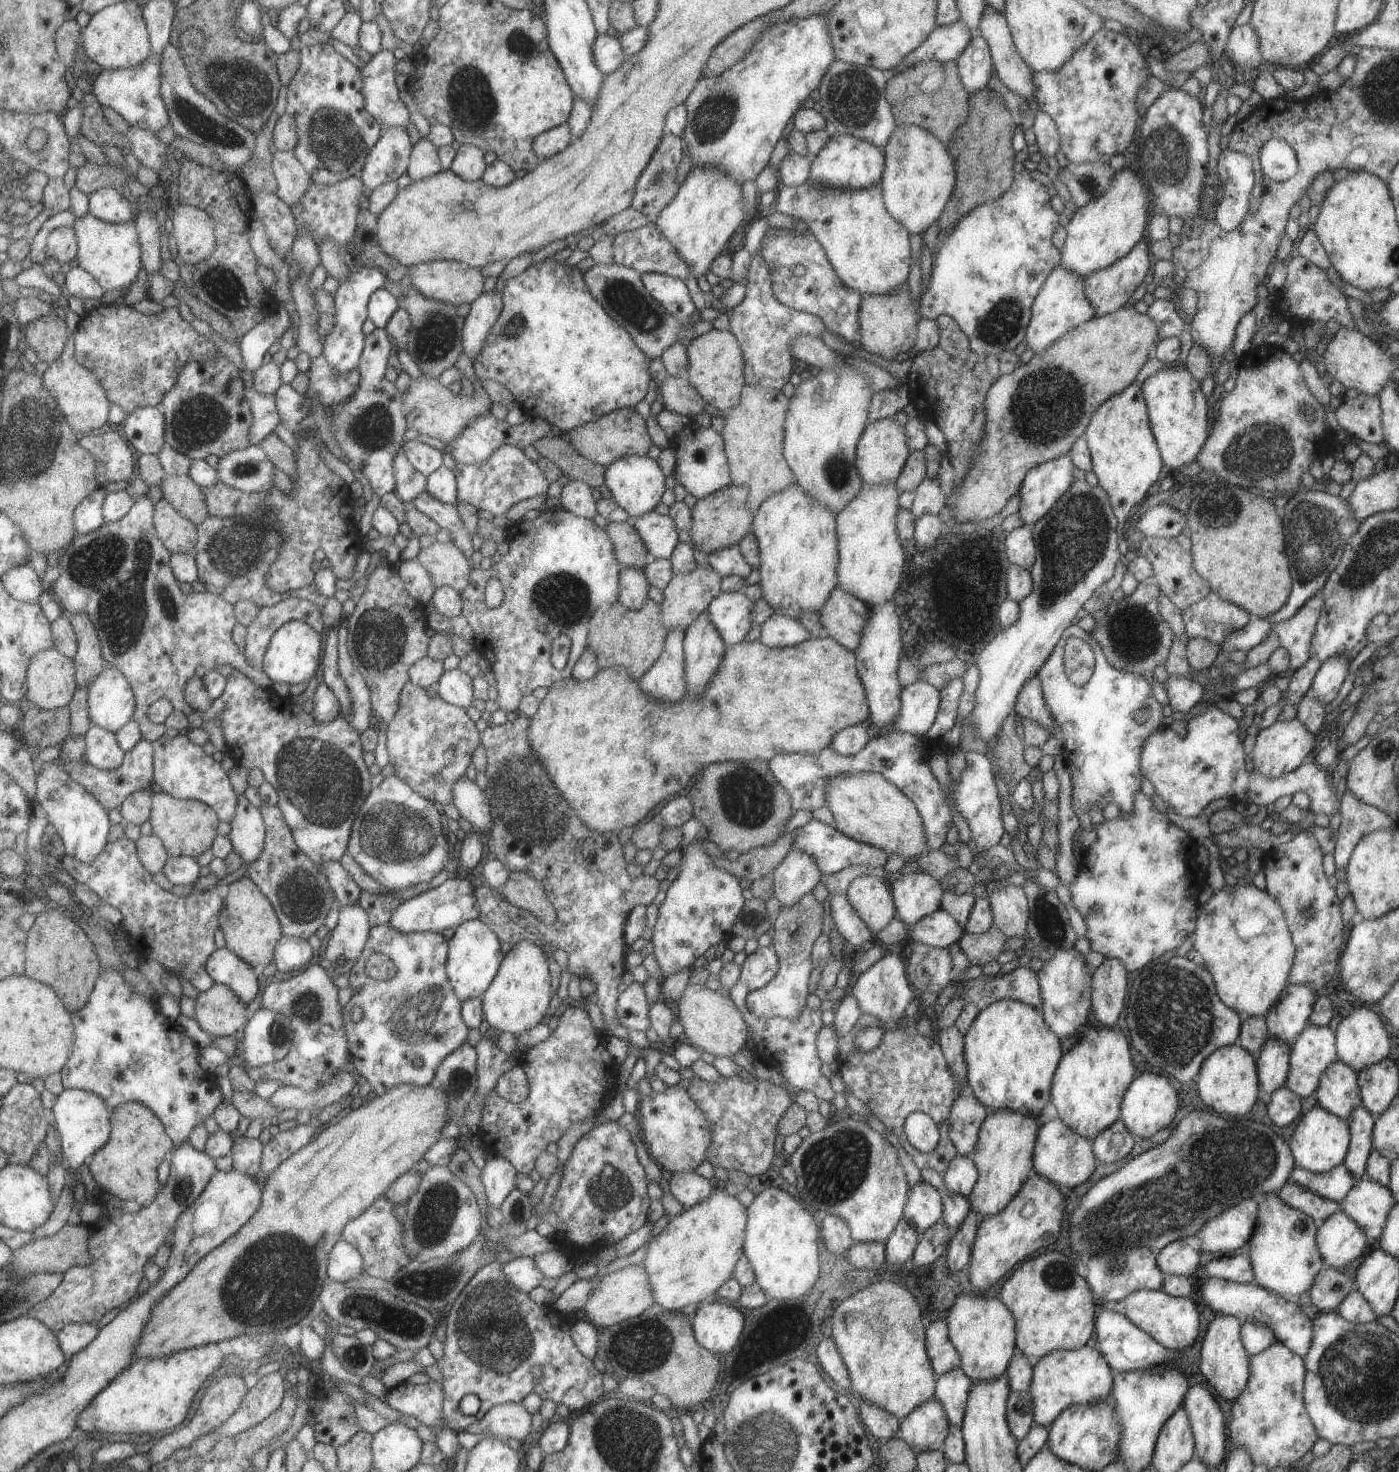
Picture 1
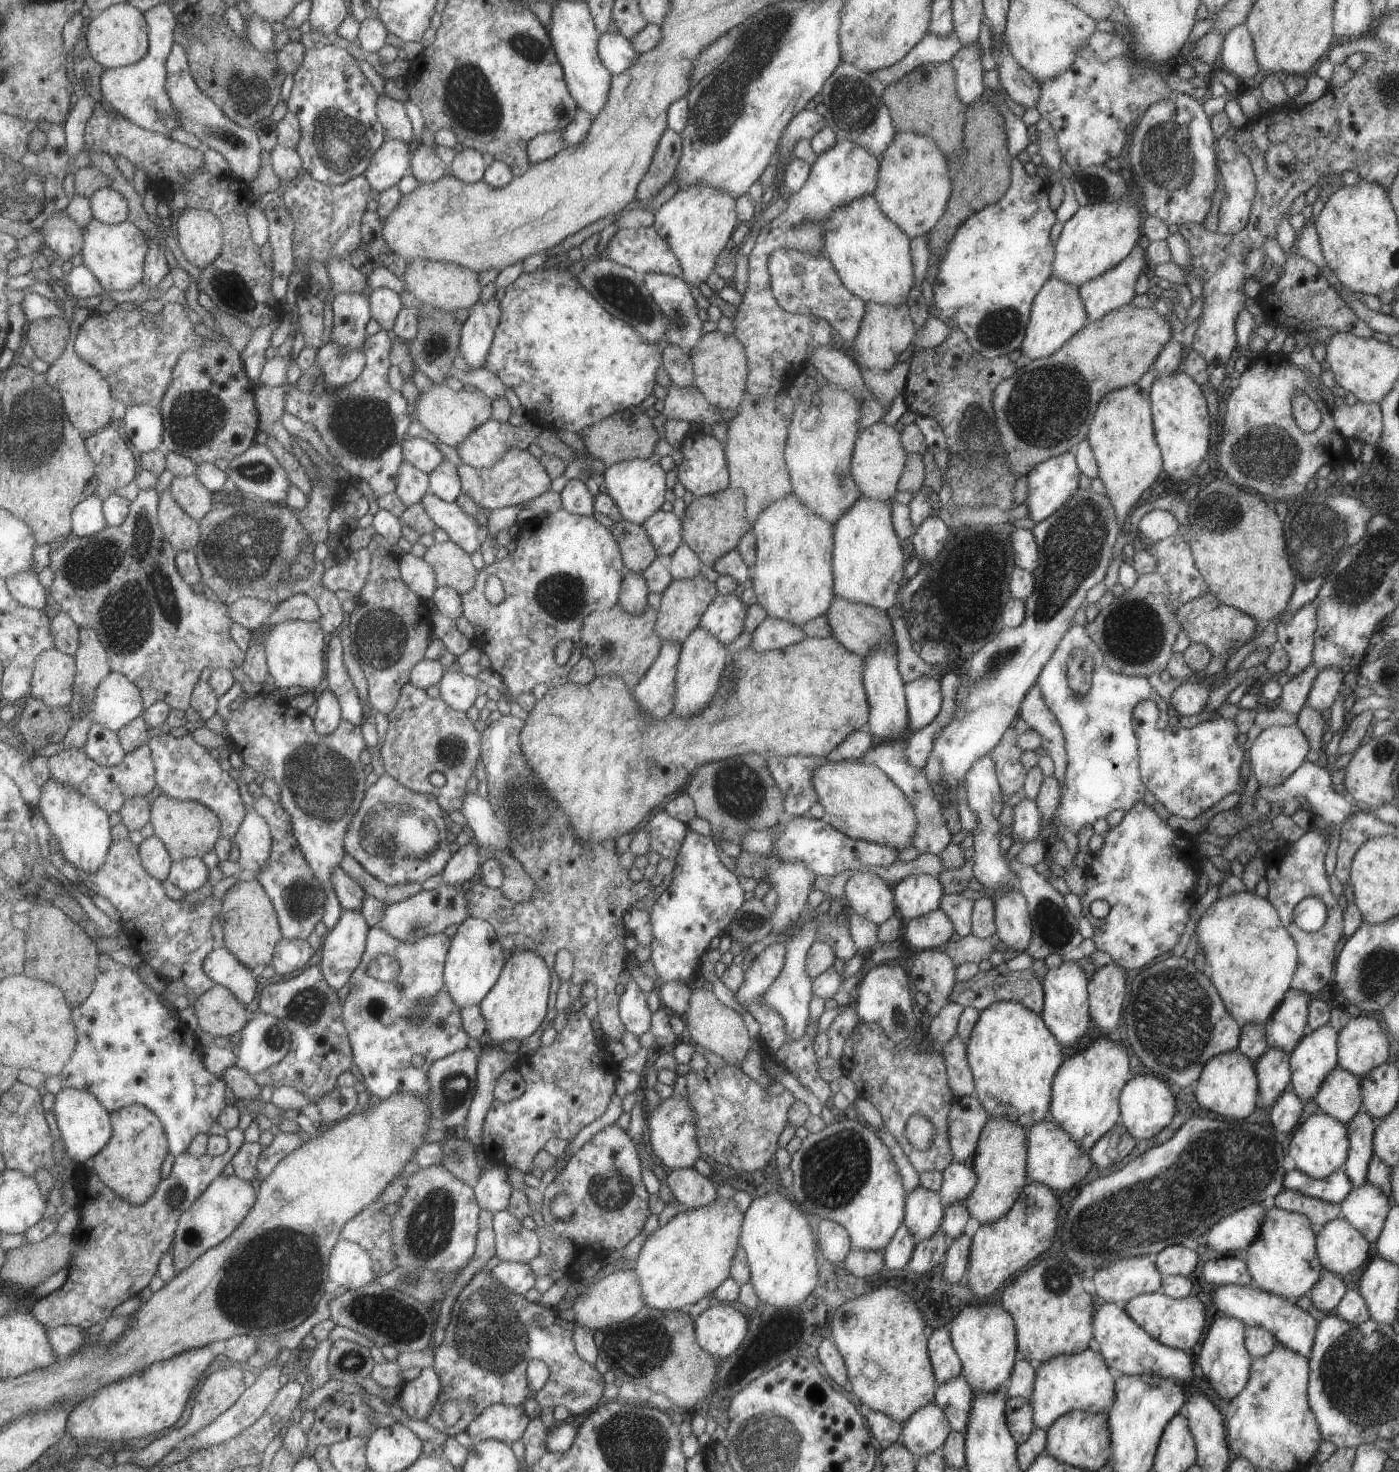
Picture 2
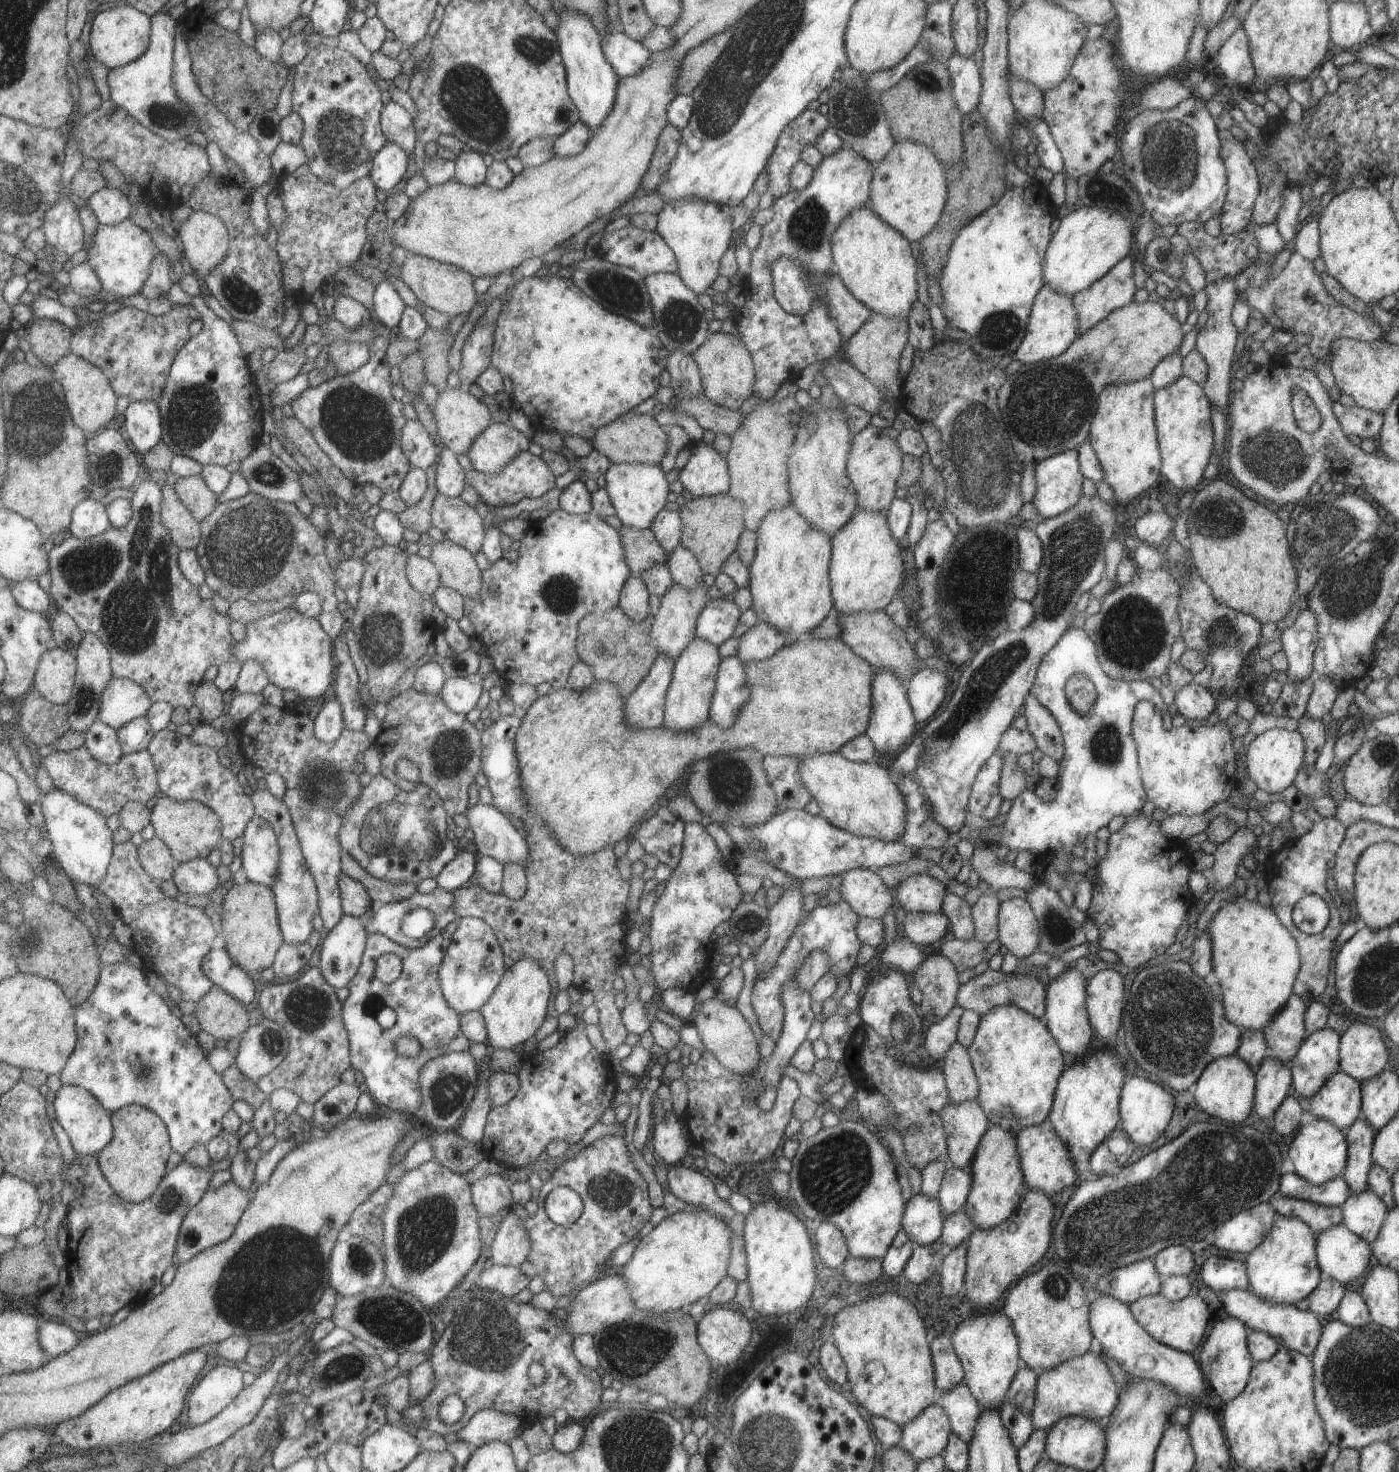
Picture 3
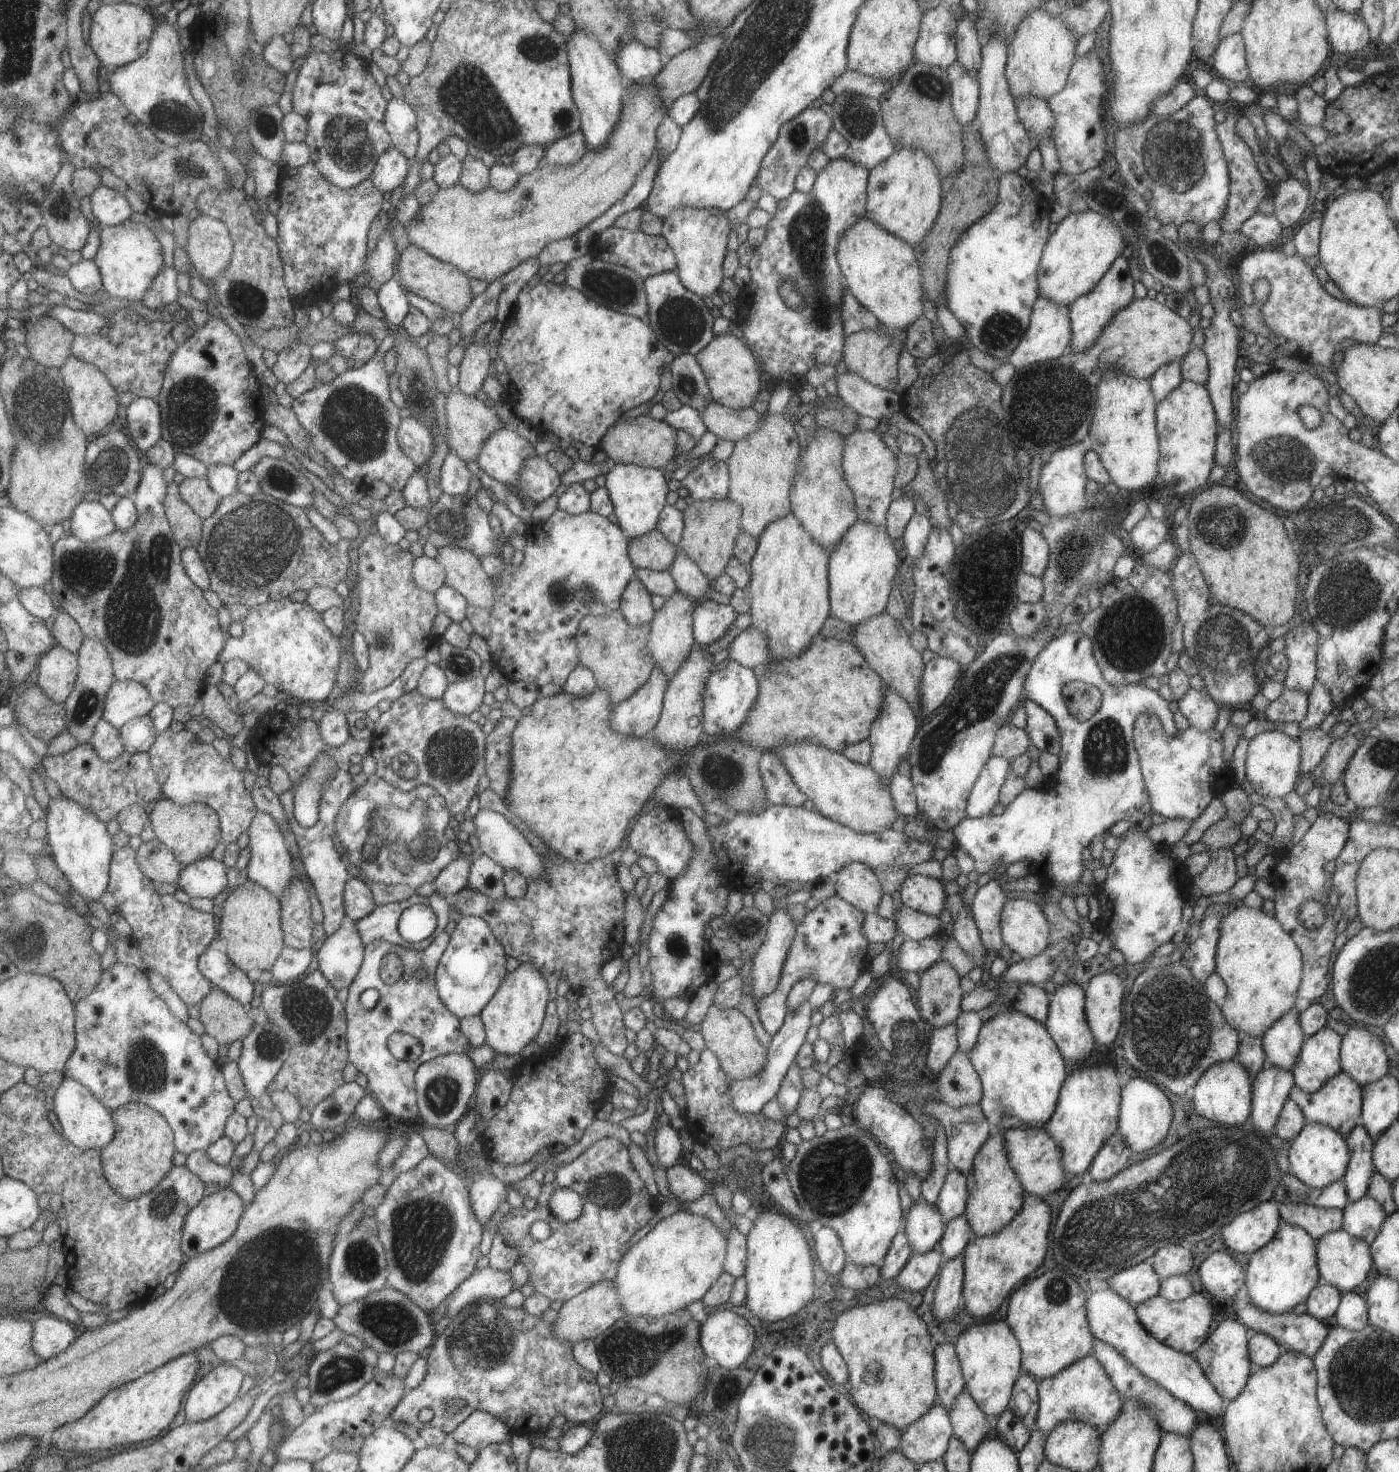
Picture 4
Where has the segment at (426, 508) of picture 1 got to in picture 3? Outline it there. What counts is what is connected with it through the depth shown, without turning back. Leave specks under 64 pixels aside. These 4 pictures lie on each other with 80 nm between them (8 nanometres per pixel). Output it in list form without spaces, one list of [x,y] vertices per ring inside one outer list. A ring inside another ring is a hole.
[[[437,493],[430,504],[430,519],[445,539],[465,547],[472,555],[480,550],[484,535],[481,519],[475,509],[459,497],[449,498]]]

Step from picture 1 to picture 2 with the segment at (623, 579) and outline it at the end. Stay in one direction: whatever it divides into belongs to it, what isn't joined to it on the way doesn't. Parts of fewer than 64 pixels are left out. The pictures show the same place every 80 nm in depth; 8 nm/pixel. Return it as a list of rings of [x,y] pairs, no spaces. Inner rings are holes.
[[[626,570],[618,592],[618,603],[632,615],[644,612],[647,604],[648,588],[641,573]]]

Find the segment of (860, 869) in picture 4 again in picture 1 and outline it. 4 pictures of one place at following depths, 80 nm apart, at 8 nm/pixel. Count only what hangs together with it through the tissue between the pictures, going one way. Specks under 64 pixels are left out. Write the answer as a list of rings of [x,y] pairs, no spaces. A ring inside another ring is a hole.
[[[858,873],[845,894],[861,922],[868,926],[874,937],[895,916],[896,908],[887,880]]]

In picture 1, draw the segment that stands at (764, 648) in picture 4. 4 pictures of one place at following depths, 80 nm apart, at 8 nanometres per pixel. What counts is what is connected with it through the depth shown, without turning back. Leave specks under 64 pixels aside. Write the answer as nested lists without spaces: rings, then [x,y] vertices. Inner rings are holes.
[[[773,613],[761,624],[757,639],[763,646],[790,647],[813,638],[812,634],[797,620],[781,613]]]

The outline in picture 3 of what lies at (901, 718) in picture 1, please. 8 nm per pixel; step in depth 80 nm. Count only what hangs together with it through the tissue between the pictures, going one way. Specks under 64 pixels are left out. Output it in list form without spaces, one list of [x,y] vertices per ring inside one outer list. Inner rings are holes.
[[[923,666],[913,673],[906,683],[906,695],[911,707],[917,727],[929,722],[929,718],[939,704],[945,692],[947,692],[947,682],[944,671],[935,671]]]

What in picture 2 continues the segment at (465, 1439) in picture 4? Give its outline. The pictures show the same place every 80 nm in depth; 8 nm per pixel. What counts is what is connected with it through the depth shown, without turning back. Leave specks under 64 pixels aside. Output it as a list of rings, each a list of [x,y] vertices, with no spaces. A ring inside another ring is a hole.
[[[492,1404],[472,1420],[465,1432],[469,1443],[495,1439],[509,1444],[521,1438],[529,1421],[521,1405]]]

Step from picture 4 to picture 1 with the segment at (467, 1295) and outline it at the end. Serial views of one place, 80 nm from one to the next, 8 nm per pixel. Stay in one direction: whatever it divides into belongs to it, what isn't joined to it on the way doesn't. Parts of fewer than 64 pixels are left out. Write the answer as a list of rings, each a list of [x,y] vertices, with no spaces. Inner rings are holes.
[[[517,1257],[506,1261],[502,1264],[502,1271],[507,1280],[522,1293],[528,1293],[535,1288],[543,1278],[532,1257]]]

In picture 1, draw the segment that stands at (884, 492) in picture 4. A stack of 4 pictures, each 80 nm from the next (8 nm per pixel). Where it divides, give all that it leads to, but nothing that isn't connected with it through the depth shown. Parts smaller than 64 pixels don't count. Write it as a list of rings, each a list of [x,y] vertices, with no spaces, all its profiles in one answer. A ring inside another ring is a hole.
[[[883,417],[867,423],[856,444],[855,466],[863,483],[880,485],[887,481],[895,482],[909,454],[904,427],[893,417]]]

